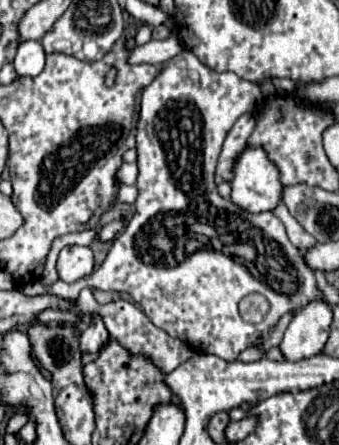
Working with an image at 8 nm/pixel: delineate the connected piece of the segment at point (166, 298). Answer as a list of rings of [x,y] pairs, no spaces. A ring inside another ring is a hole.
[[[183,51],[163,65],[155,81],[141,95],[141,111],[137,123],[139,151],[139,199],[135,215],[125,231],[113,241],[105,261],[91,275],[67,285],[57,281],[51,287],[31,283],[21,287],[27,295],[57,293],[61,297],[77,297],[83,287],[99,291],[129,293],[151,319],[153,325],[167,331],[171,337],[185,341],[197,353],[213,353],[225,361],[235,361],[237,355],[253,345],[257,337],[273,331],[279,317],[287,311],[299,311],[307,301],[323,297],[315,285],[313,271],[305,265],[301,251],[287,239],[283,223],[271,213],[249,213],[231,199],[223,199],[215,185],[215,167],[221,145],[233,123],[245,113],[259,107],[263,95],[257,83],[245,81],[235,73],[217,73],[203,65],[191,51]],[[249,293],[261,293],[269,299],[269,315],[261,323],[245,323],[239,315],[239,301]]]

